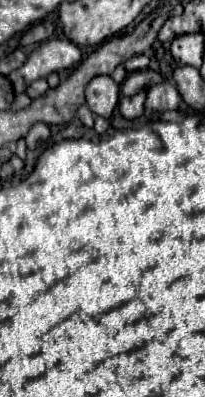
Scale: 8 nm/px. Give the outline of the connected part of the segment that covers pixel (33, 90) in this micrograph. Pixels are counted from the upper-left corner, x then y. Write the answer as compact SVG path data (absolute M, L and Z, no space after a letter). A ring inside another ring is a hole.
M36 79L34 83L30 83L30 85L28 85L26 95L28 95L30 99L36 99L36 97L42 97L42 95L46 93L46 89L48 89L46 79Z

